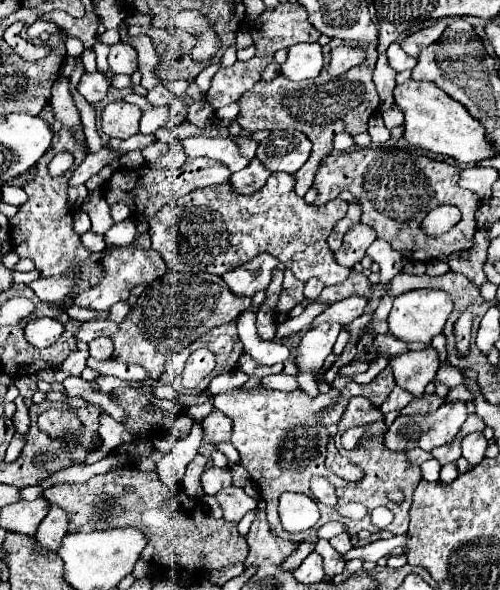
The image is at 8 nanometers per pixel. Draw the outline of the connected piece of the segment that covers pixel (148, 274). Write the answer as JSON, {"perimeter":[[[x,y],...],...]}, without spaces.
{"perimeter":[[[119,247],[119,249],[113,249],[111,253],[107,253],[101,259],[101,263],[105,265],[105,271],[107,271],[105,279],[99,285],[87,289],[85,293],[79,293],[73,301],[77,307],[85,307],[85,309],[93,309],[93,311],[107,311],[111,305],[115,305],[119,301],[125,301],[129,297],[129,289],[133,285],[151,283],[167,271],[163,259],[153,249],[141,251],[141,249],[131,249],[131,247]]]}

